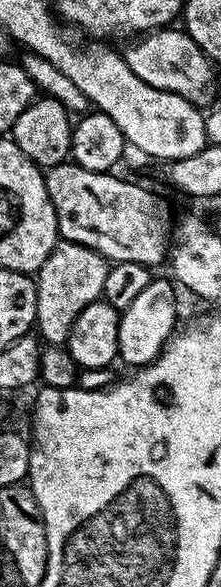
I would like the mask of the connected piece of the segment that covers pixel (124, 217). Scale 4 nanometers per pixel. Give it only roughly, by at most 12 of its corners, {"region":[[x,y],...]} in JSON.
{"region":[[74,163],[44,170],[60,240],[156,267],[169,209]]}

